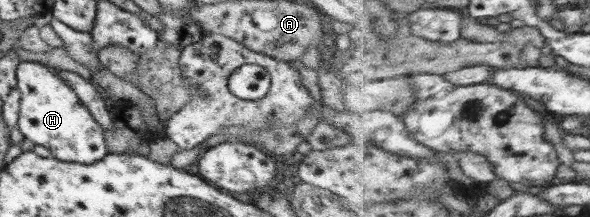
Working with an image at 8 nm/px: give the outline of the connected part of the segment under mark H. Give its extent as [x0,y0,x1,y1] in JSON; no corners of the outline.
[16,61,107,165]

